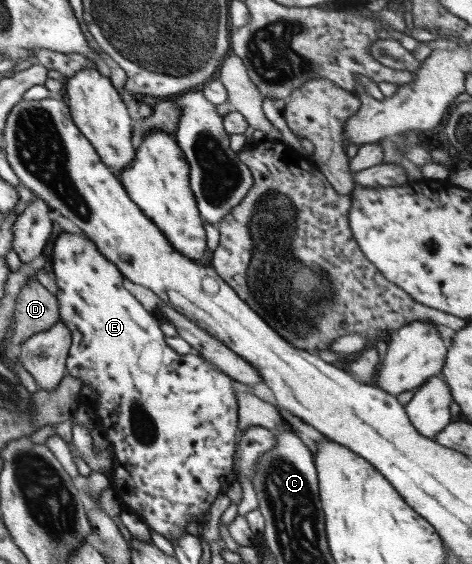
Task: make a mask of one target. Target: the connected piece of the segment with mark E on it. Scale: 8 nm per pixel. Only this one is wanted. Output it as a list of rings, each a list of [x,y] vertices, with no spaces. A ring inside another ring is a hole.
[[[66,232],[56,235],[54,238],[53,246],[50,248],[51,271],[53,276],[55,276],[55,283],[58,289],[56,300],[58,301],[59,319],[71,332],[71,346],[64,363],[65,374],[71,377],[78,377],[82,381],[82,387],[88,387],[96,393],[96,398],[91,405],[94,411],[94,428],[105,435],[114,455],[113,468],[109,473],[110,487],[114,491],[114,495],[119,499],[122,511],[129,511],[132,514],[139,515],[147,527],[169,541],[182,537],[183,534],[187,534],[185,525],[191,517],[195,517],[201,526],[205,523],[209,515],[209,507],[215,501],[215,497],[225,494],[229,484],[236,479],[236,472],[232,467],[232,457],[234,456],[237,442],[236,434],[238,433],[238,427],[236,426],[238,405],[232,387],[234,380],[201,356],[192,354],[179,355],[171,347],[167,347],[159,328],[160,322],[156,321],[149,312],[145,311],[141,304],[133,298],[133,295],[121,286],[122,275],[117,271],[117,267],[107,261],[108,259],[103,257],[103,254],[95,248],[95,245],[88,238],[83,237],[83,235]]]

